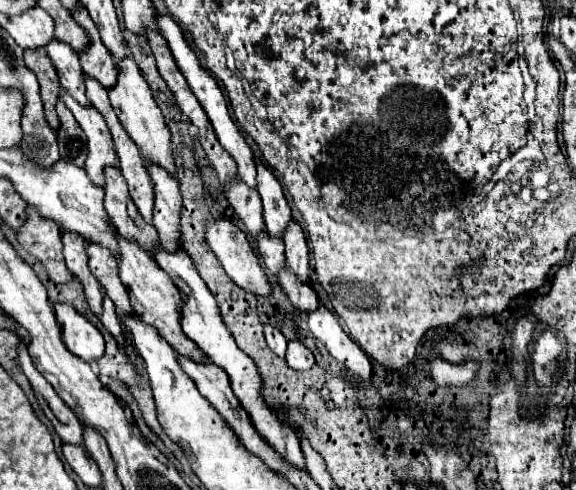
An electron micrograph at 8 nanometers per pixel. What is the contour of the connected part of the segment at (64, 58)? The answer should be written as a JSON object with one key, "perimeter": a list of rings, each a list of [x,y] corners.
{"perimeter":[[[53,39],[45,49],[59,73],[61,87],[71,93],[71,97],[75,97],[75,101],[79,101],[81,105],[91,105],[85,97],[85,73],[79,65],[79,55],[69,45],[57,39]]]}

